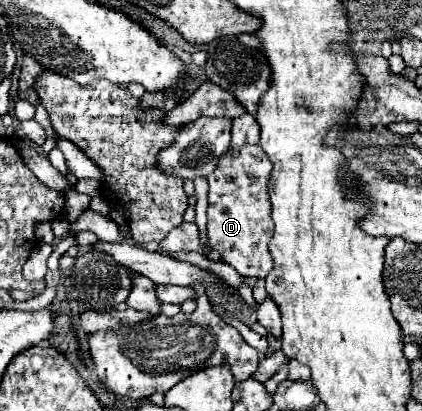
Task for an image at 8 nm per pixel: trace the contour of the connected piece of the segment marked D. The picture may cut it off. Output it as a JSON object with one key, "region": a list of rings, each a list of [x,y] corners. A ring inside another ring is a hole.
{"region":[[[245,144],[241,150],[227,150],[223,158],[219,158],[217,168],[207,176],[209,182],[209,210],[207,210],[207,238],[209,246],[213,250],[219,250],[223,262],[233,266],[241,276],[255,276],[255,278],[267,278],[267,274],[273,270],[275,262],[269,254],[269,240],[273,234],[273,222],[271,222],[271,202],[269,202],[269,184],[271,176],[271,160],[263,152],[259,144]]]}

